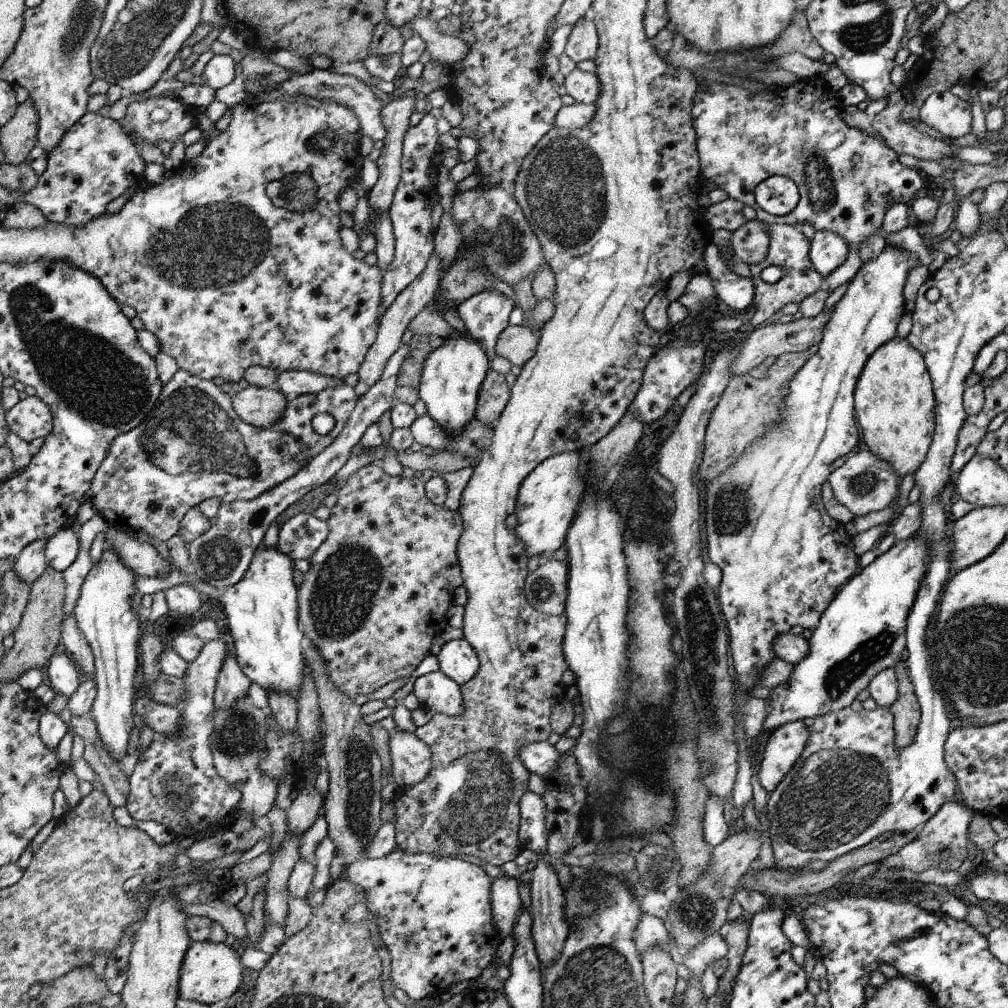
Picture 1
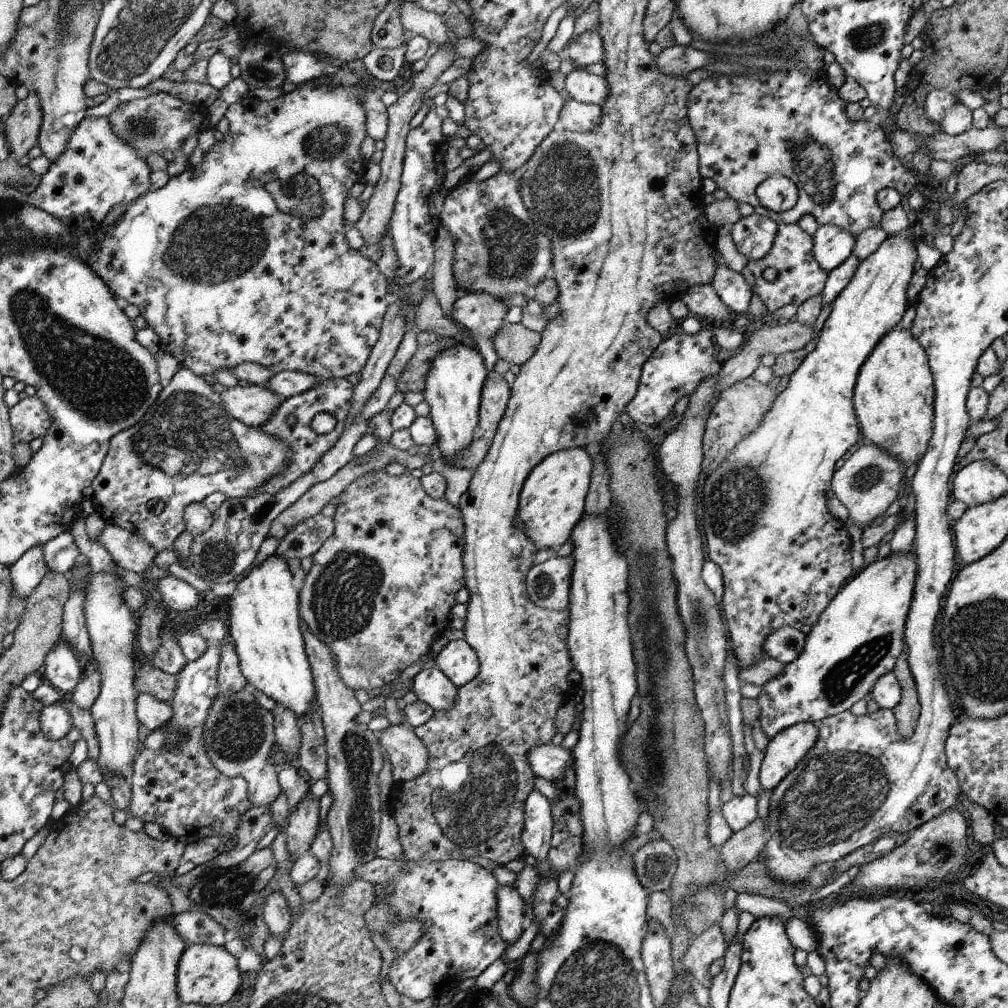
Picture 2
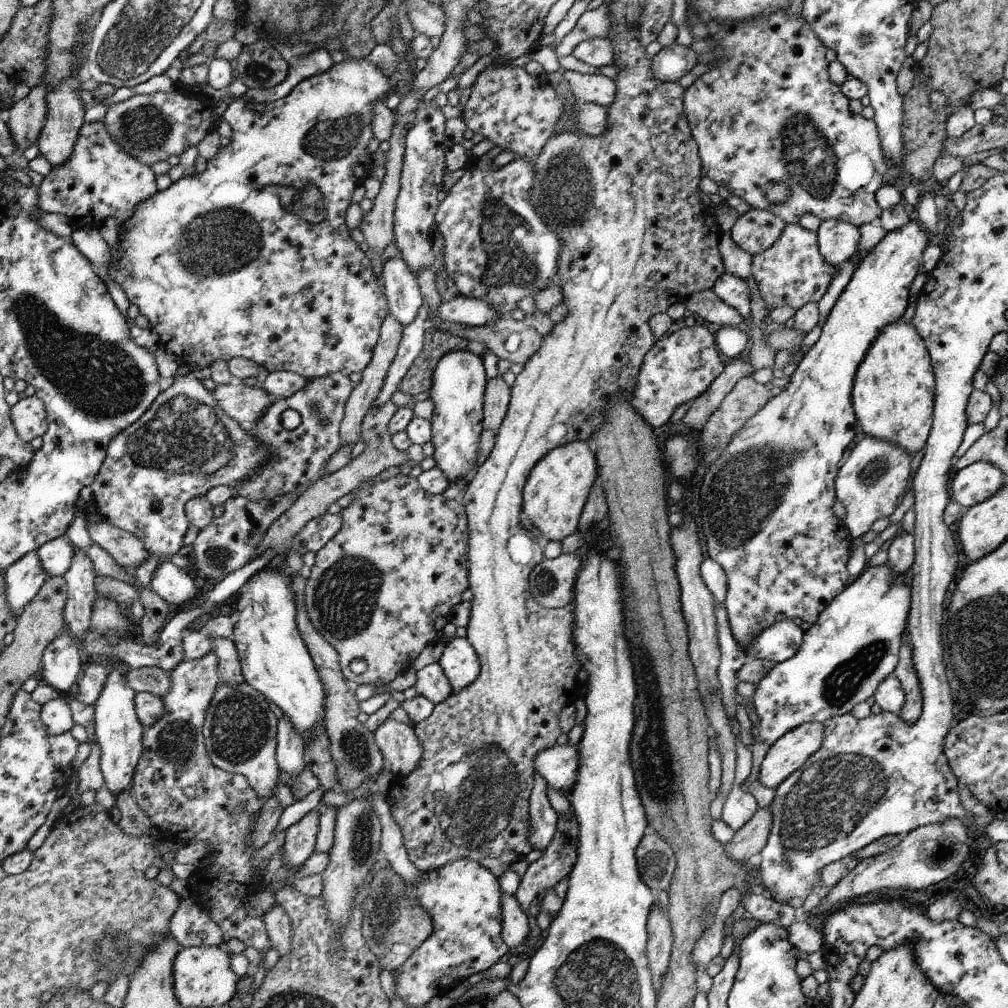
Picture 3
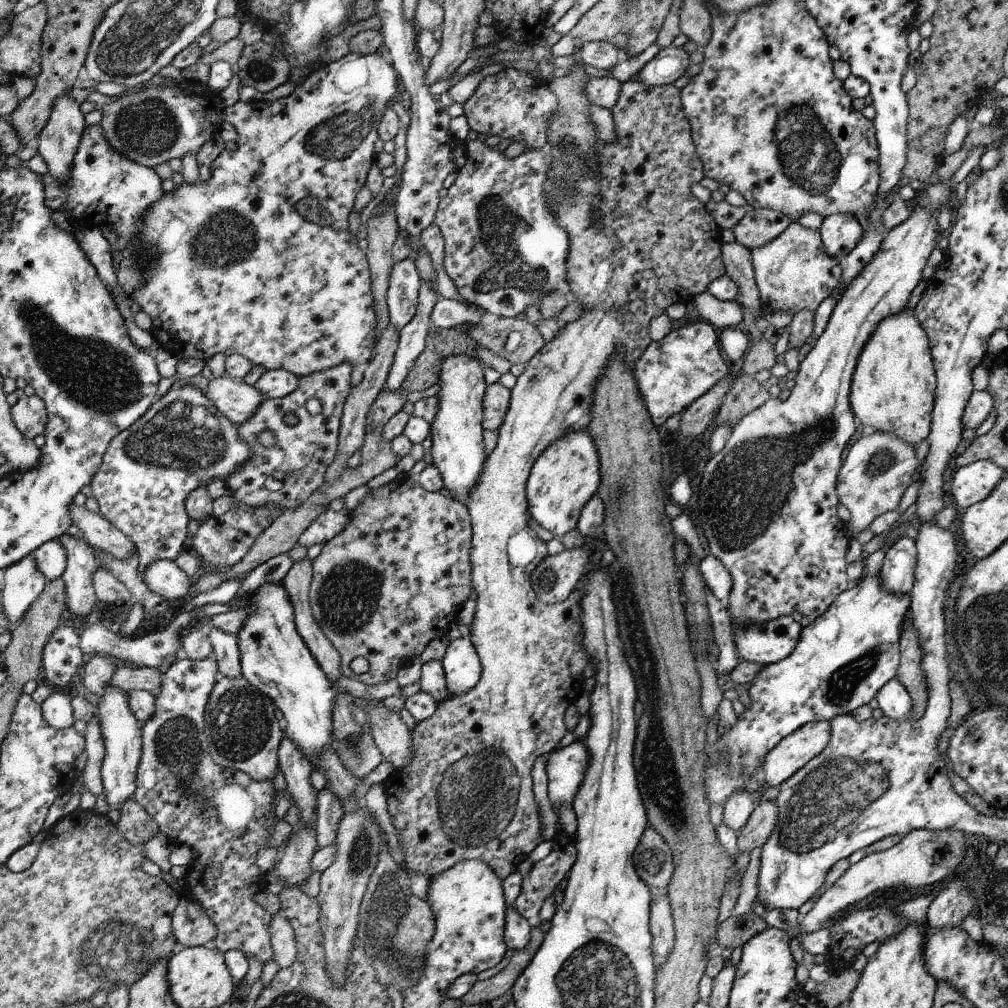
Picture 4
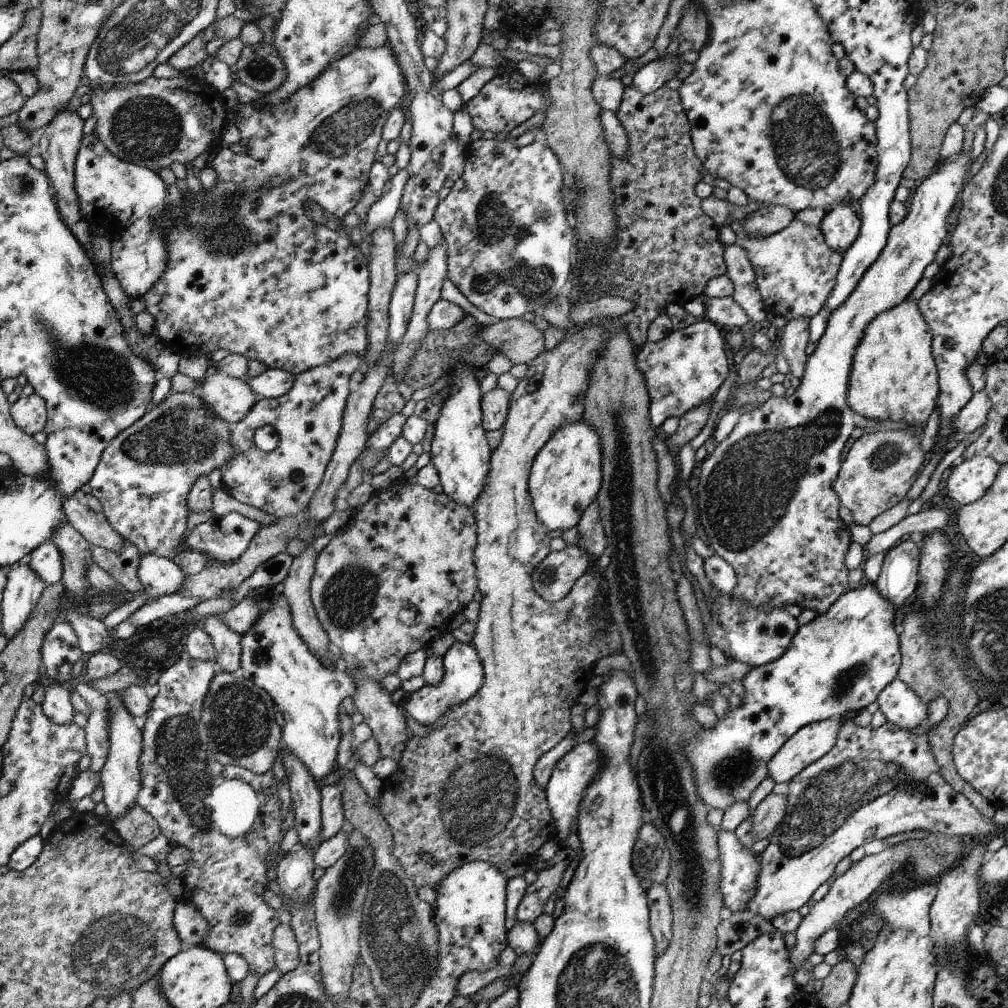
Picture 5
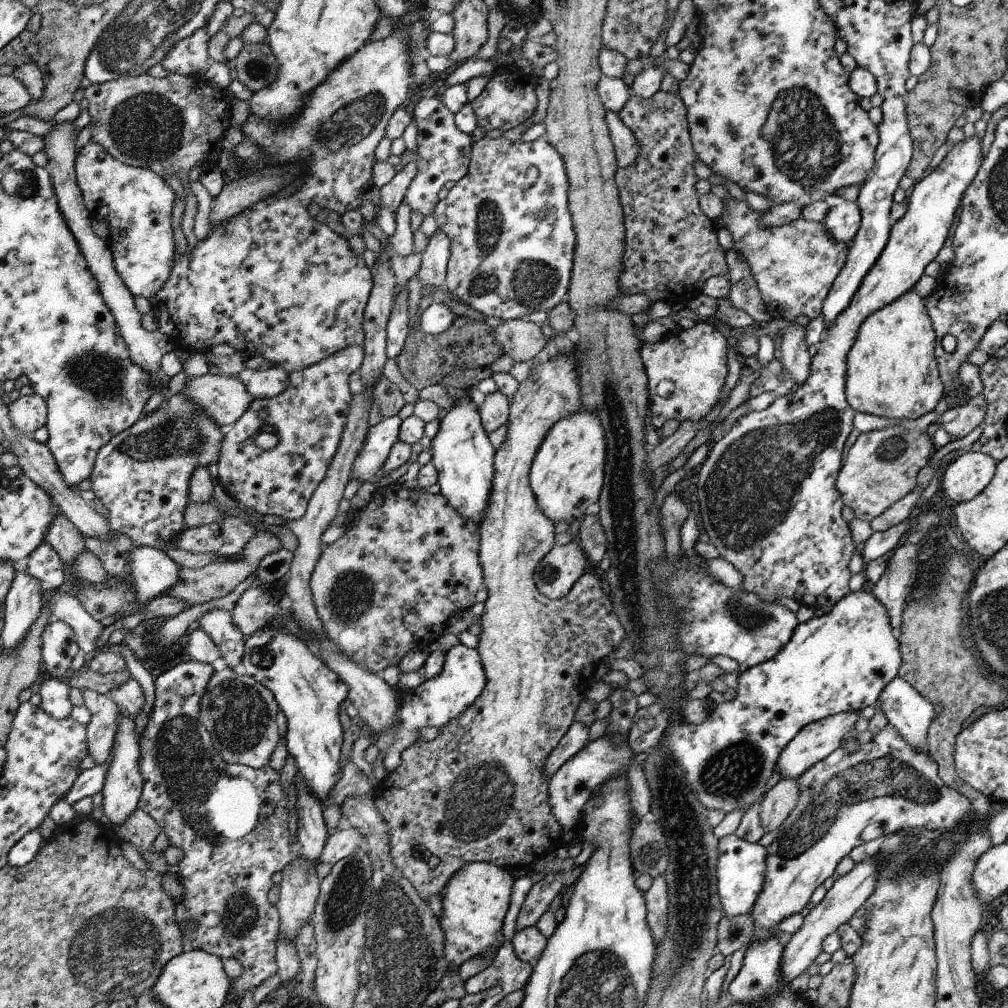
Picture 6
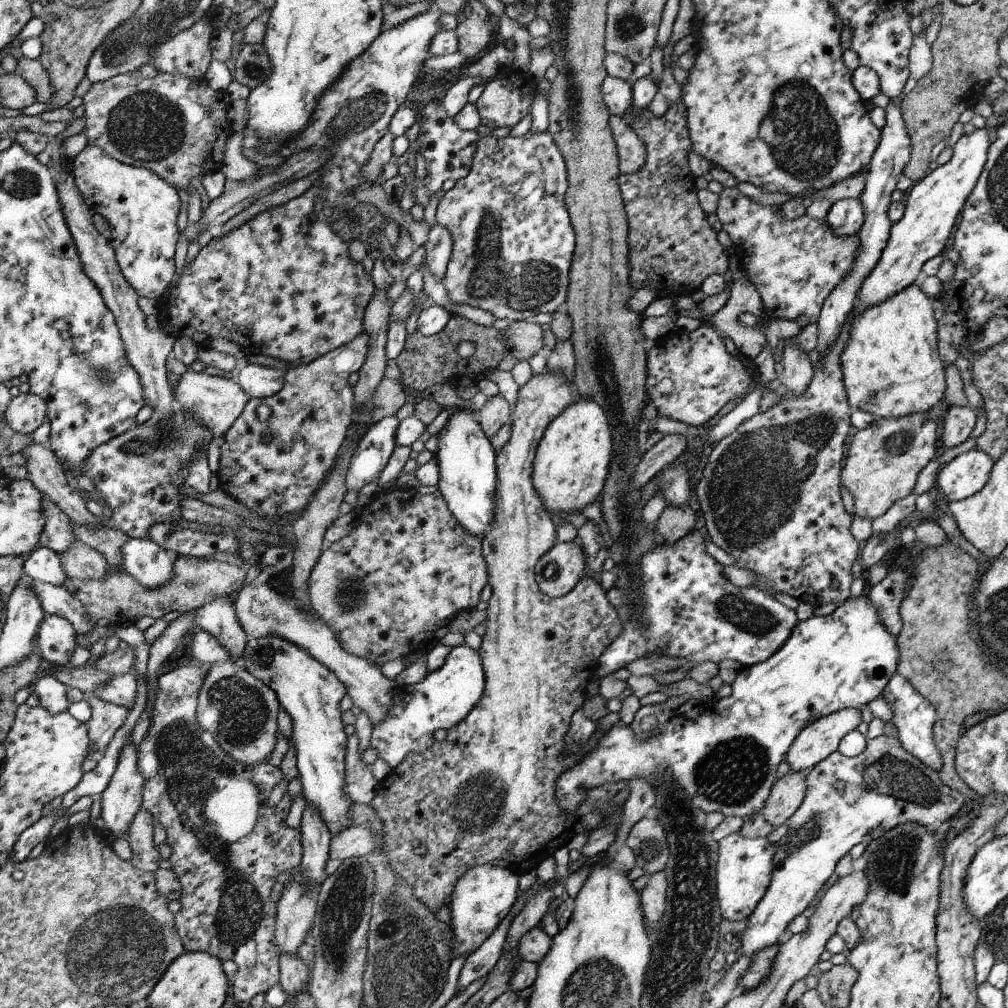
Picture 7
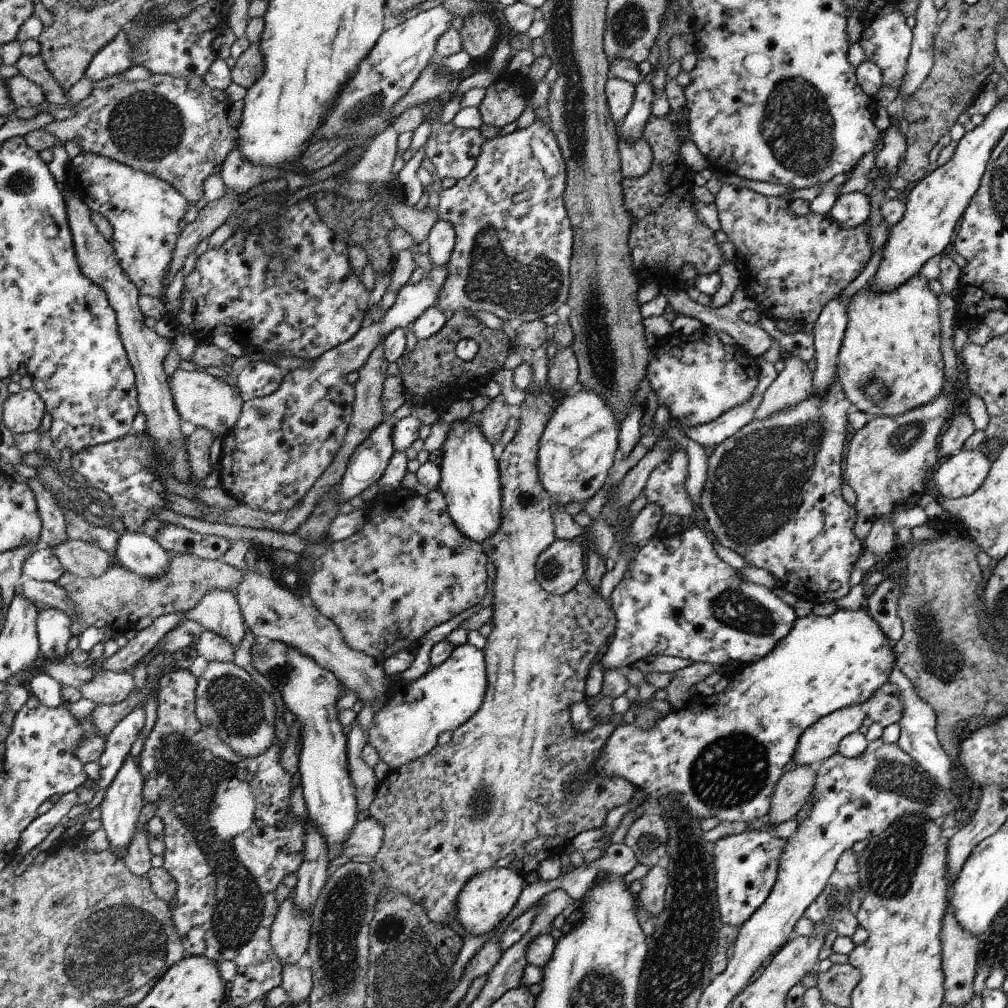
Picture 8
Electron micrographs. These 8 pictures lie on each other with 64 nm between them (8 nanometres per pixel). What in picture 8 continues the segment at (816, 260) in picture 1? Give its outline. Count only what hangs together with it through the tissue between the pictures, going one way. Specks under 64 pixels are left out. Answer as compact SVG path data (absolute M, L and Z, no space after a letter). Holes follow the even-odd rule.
M866 191L841 195L828 216L844 228L853 229L867 222L871 207Z

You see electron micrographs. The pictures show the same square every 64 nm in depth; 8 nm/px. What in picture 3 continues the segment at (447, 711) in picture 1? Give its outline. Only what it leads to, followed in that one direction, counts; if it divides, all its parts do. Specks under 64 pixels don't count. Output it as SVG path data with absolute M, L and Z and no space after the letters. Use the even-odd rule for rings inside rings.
M438 662L429 664L416 673L415 688L418 696L428 699L435 706L454 693Z

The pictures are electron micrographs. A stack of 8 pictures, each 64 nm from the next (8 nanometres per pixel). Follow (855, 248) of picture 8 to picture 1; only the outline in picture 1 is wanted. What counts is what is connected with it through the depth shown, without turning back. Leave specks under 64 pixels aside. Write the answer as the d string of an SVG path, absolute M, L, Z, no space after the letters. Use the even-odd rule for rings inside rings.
M772 223L768 226L769 247L766 258L760 264L749 266L752 274L751 279L755 286L753 302L756 312L751 319L751 324L754 327L762 324L762 322L766 322L772 314L776 314L788 302L801 303L807 296L814 294L818 289L822 289L825 283L823 276L816 272L816 269L810 262L809 250L811 241L808 240L807 236L804 236L804 233L800 232L795 225ZM772 265L782 266L786 273L779 281L770 284L762 280L760 273L764 268Z

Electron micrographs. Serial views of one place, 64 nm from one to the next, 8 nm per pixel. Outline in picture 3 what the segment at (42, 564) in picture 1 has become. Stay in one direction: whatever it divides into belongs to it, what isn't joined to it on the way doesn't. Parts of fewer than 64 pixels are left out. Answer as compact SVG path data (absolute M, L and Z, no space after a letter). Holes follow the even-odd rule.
M30 551L22 559L18 559L11 567L4 570L4 576L7 584L7 601L11 611L20 614L25 604L28 604L32 597L38 594L38 589L44 584L49 574L44 570L40 557L36 551Z

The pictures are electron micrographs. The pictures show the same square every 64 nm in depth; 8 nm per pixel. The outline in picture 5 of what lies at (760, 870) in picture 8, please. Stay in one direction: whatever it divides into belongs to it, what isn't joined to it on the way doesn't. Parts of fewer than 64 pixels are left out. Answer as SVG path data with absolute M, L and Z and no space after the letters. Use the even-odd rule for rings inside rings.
M718 829L718 844L720 858L723 864L721 870L721 893L723 894L723 904L726 913L734 911L746 910L748 900L755 895L756 879L761 869L760 854L752 853L751 849L747 849L740 843L736 833L730 831L723 831Z

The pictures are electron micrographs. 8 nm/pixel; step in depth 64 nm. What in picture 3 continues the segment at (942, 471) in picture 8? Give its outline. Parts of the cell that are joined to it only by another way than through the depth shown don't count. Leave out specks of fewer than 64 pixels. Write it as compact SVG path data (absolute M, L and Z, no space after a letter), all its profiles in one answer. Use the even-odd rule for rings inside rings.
M978 461L954 471L951 498L965 509L993 497L1005 484L1005 474L992 463Z

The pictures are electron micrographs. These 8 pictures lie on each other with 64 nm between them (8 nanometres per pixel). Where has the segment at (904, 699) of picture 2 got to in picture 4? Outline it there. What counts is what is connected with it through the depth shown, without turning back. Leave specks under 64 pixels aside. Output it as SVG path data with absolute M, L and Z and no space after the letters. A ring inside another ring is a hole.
M907 621L899 640L901 659L895 677L912 697L911 718L918 719L923 715L928 700L927 681L921 667L921 650L917 632L913 625L908 623Z

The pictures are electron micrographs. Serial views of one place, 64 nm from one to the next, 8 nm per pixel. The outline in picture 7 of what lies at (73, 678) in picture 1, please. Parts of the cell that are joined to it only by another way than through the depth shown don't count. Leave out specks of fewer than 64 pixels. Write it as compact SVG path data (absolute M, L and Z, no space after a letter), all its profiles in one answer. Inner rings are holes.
M46 615L39 624L37 641L41 654L48 664L56 668L68 667L77 647L75 630L65 618Z

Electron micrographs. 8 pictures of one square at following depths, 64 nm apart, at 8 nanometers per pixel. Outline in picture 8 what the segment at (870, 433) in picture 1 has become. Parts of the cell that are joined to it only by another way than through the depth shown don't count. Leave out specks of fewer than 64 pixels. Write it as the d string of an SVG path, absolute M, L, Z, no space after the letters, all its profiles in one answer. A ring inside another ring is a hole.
M921 274L887 293L873 293L866 286L852 296L836 374L853 409L895 417L943 394L947 382L940 352L939 307L938 297Z

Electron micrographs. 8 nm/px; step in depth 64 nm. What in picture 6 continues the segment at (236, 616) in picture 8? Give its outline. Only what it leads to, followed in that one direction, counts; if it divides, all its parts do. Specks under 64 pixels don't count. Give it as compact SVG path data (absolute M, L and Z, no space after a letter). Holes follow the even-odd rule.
M212 610L200 618L196 625L212 637L228 667L233 669L240 664L246 636L234 626L230 611Z

